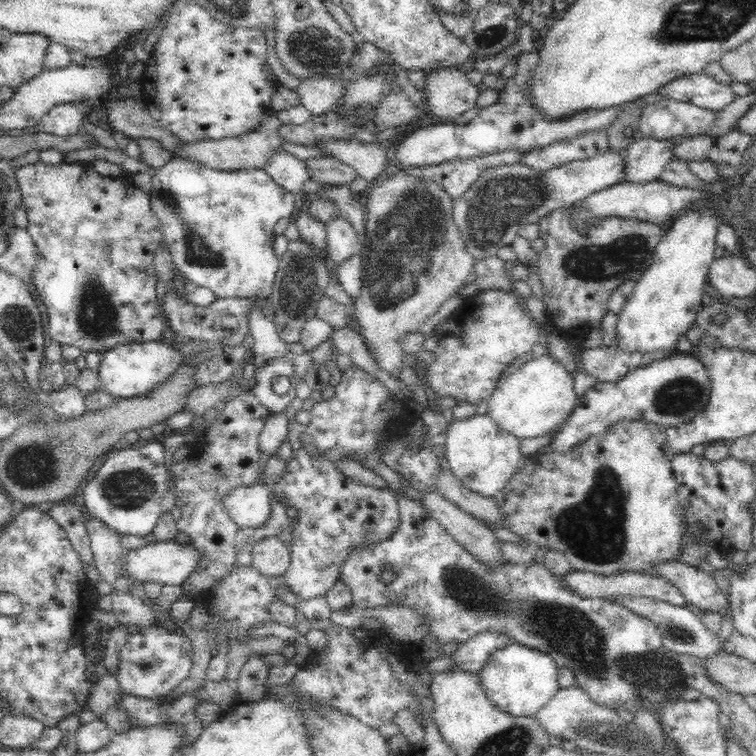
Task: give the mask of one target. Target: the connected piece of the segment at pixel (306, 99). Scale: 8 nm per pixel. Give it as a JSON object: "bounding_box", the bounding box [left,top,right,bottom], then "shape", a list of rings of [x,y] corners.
{"bounding_box":[295,75,345,115],"shape":[[[318,75],[312,79],[301,79],[295,90],[304,108],[307,108],[312,115],[320,115],[332,108],[341,98],[345,88],[343,83],[343,77],[334,79]]]}

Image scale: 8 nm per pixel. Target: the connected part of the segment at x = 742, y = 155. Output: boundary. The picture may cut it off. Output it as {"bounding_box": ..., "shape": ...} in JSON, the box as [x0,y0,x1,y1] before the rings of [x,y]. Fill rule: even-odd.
{"bounding_box":[709,129,754,168],"shape":[[[734,129],[714,140],[709,152],[709,160],[721,165],[727,164],[737,168],[746,165],[749,148],[754,136]]]}

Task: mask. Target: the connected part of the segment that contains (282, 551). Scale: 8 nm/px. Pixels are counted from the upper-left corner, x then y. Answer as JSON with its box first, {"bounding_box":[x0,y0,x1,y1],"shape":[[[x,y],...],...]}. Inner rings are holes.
{"bounding_box":[251,536,290,576],"shape":[[[278,536],[258,540],[252,550],[251,564],[264,576],[282,576],[290,566],[288,544]]]}

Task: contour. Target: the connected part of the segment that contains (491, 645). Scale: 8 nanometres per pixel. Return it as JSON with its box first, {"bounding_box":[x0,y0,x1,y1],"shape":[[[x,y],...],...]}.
{"bounding_box":[453,631,512,673],"shape":[[[483,631],[464,644],[460,644],[458,650],[453,652],[454,669],[468,673],[479,673],[479,670],[490,660],[490,655],[508,644],[512,644],[512,638],[500,631]]]}

